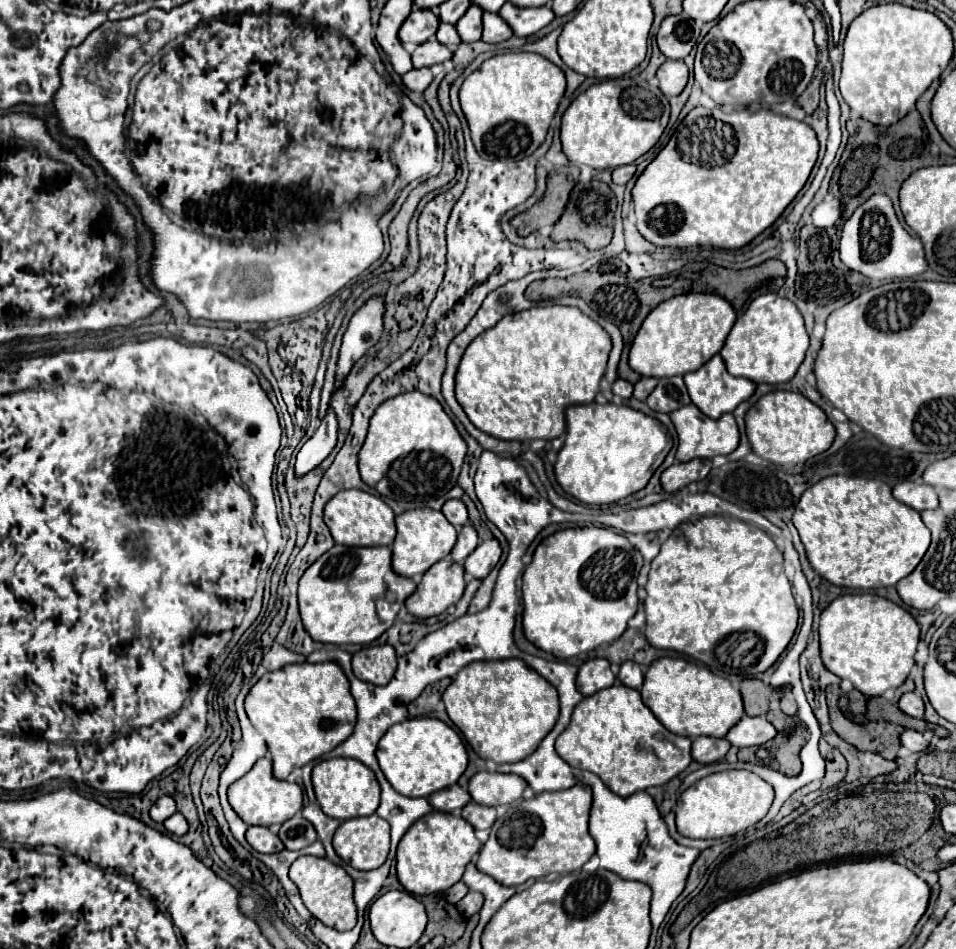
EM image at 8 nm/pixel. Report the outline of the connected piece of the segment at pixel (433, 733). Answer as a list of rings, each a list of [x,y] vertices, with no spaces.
[[[407,718],[391,726],[377,744],[377,762],[389,784],[403,796],[423,796],[453,786],[467,768],[467,750],[459,734],[437,718]]]

